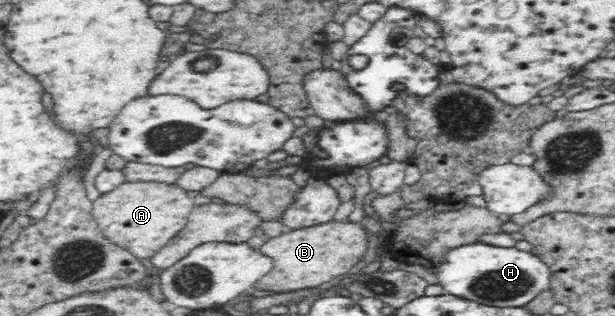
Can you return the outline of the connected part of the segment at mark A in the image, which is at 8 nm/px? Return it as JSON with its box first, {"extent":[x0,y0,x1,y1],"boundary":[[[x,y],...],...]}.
{"extent":[91,182,195,260],"boundary":[[[125,182],[92,202],[91,218],[105,238],[143,260],[159,252],[185,228],[195,207],[193,195],[177,184]]]}

